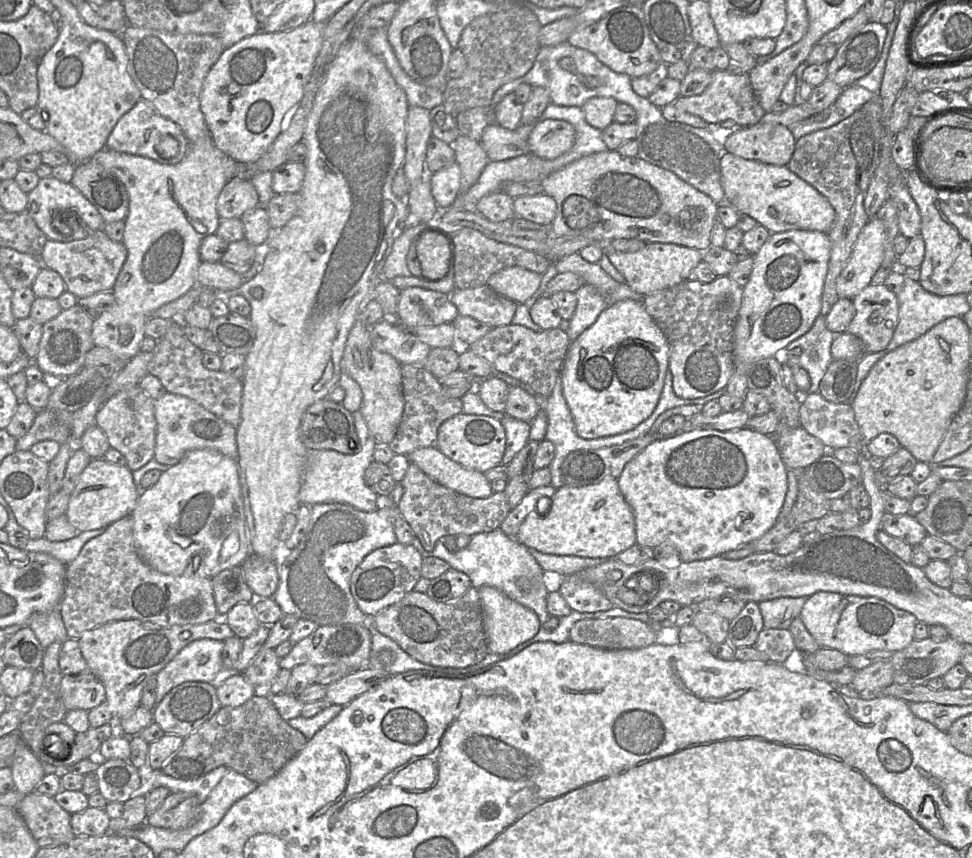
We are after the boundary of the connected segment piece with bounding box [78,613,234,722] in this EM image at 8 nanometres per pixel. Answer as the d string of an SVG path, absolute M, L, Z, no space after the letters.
M218 613L214 620L195 625L168 627L137 619L107 622L83 632L78 642L88 670L105 686L105 702L116 722L141 705L143 688L149 678L156 676L186 645L198 639L225 641L232 636L225 615Z

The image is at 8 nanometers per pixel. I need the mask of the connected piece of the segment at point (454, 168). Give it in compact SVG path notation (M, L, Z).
M456 161L430 174L432 195L440 210L447 209L456 201L461 186L461 170Z

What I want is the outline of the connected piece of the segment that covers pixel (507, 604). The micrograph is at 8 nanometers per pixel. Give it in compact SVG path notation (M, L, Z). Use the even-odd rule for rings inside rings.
M491 586L479 588L488 653L504 654L533 638L540 629L535 612Z

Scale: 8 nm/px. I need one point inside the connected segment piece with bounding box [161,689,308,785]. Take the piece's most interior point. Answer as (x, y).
(253, 739)

